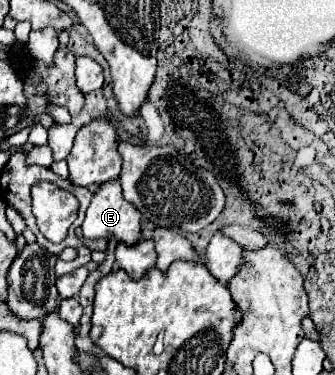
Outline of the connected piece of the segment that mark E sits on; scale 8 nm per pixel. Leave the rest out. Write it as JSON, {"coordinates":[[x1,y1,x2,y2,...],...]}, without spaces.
{"coordinates":[[109,180,93,194,81,228,83,236,89,240,117,238,125,244,135,244,141,236,139,220,141,214,123,198,119,180]]}

